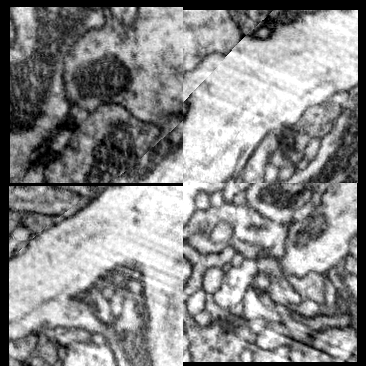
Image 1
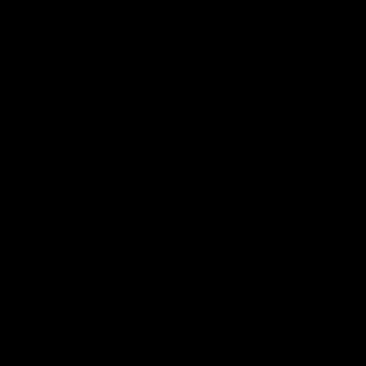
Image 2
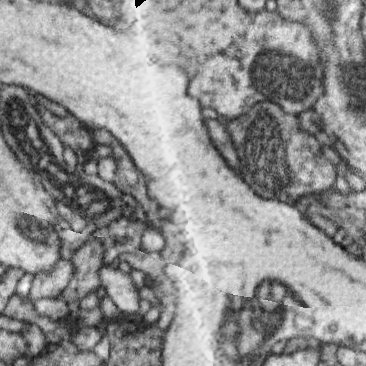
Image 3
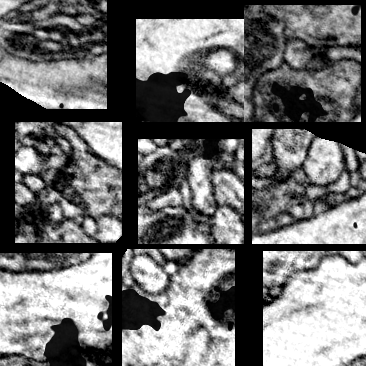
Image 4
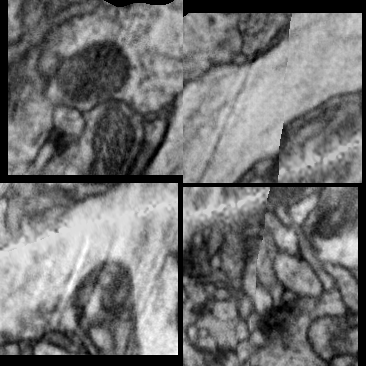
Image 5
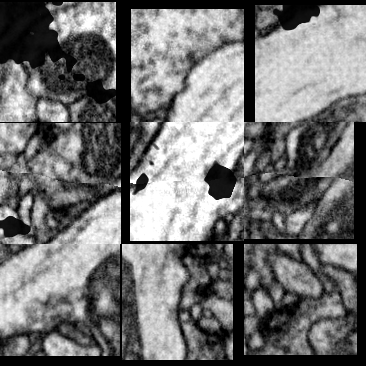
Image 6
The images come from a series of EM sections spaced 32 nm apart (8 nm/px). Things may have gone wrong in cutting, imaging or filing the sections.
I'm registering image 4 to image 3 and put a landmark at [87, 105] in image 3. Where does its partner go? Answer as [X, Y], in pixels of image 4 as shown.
[325, 360]

